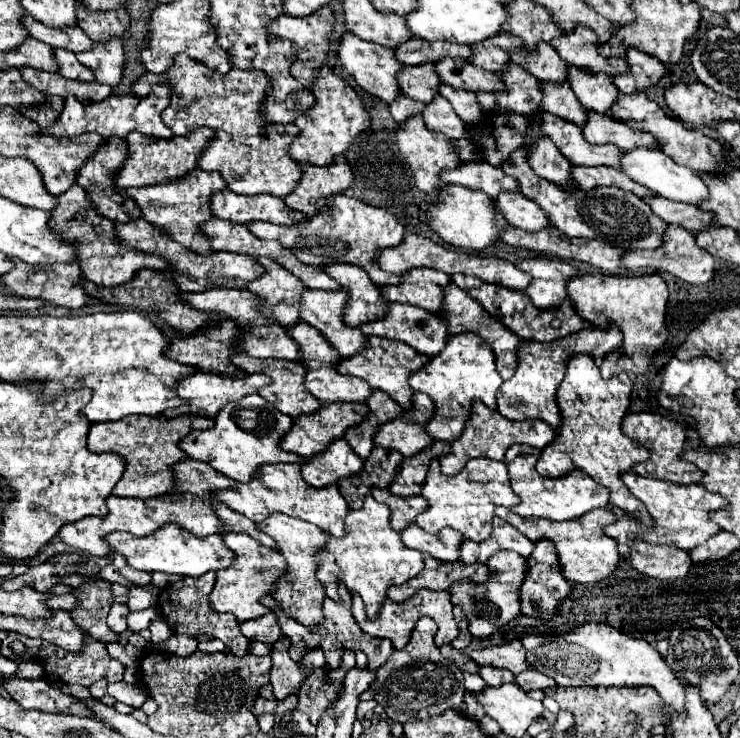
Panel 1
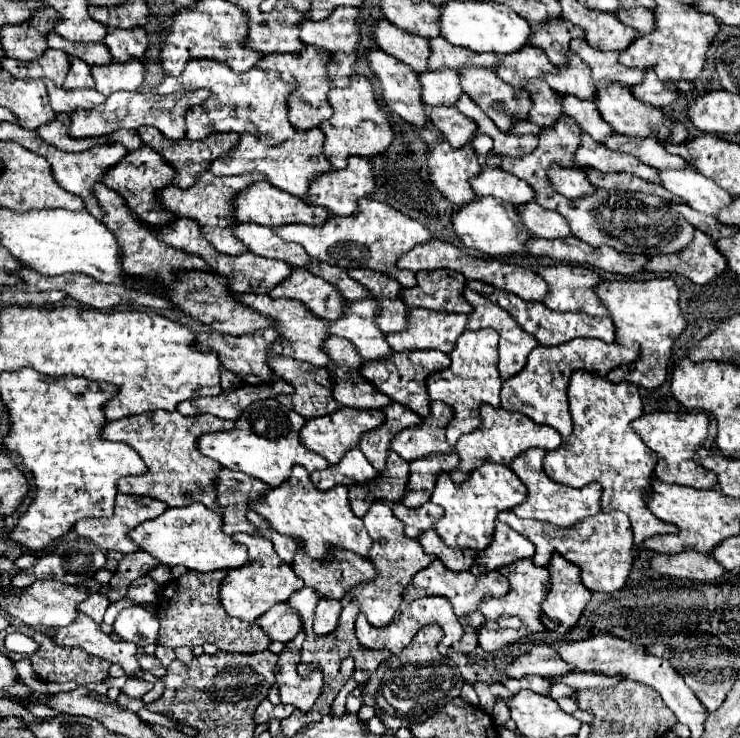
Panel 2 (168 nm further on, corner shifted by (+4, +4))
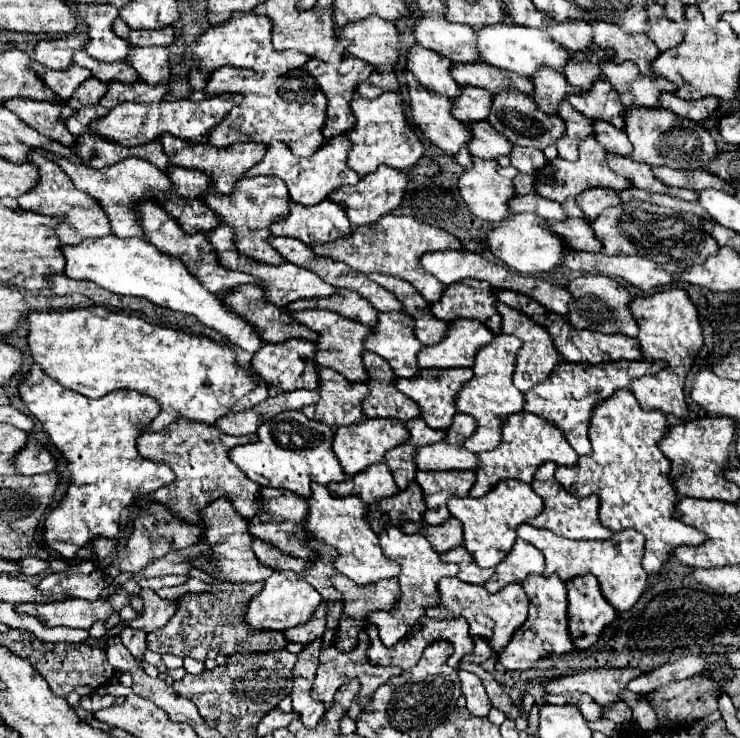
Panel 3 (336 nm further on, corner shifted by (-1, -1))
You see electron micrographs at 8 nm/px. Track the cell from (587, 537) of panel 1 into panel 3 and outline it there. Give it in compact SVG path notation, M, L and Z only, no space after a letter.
M521 524L517 528L517 536L523 538L525 542L533 544L539 548L545 556L545 572L543 576L557 574L561 580L569 580L573 576L591 572L601 586L601 592L605 600L615 608L615 610L629 610L643 590L647 588L647 572L641 568L641 556L643 556L643 536L639 532L621 530L615 532L609 540L569 540L561 538L549 530L533 528L529 524Z

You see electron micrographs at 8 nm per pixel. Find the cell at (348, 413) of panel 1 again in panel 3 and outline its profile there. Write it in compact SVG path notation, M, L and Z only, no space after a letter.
M365 418L361 424L351 424L349 428L337 428L333 434L333 452L341 462L341 468L347 476L353 476L375 462L383 462L387 450L403 444L409 432L399 420L369 420Z

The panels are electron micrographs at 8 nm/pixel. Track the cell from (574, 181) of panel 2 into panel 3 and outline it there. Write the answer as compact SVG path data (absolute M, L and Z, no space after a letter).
M587 188L577 196L577 206L583 210L585 220L595 220L605 208L621 204L621 198L613 190L605 188Z

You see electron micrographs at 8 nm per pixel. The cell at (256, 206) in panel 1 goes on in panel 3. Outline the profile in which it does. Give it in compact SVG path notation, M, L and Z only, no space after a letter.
M323 200L313 208L293 204L287 216L271 224L271 234L291 236L305 244L323 244L351 234L351 224L347 220L345 210L339 204Z

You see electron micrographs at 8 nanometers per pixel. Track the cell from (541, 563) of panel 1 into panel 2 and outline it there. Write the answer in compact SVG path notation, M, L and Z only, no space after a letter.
M560 555L552 557L548 571L552 573L552 591L544 601L542 619L550 631L566 635L576 627L584 607L592 601L592 593L580 579L580 567L560 559Z

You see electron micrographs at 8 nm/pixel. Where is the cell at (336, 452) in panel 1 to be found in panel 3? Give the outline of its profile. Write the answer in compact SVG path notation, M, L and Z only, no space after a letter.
M373 464L373 468L365 468L365 472L359 472L357 476L351 476L343 482L327 484L331 496L357 496L365 504L371 504L379 498L387 498L399 492L389 468L381 464Z

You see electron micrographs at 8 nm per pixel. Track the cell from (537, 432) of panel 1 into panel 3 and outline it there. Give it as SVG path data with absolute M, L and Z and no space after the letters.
M517 412L515 416L507 416L507 420L501 424L501 444L495 450L479 452L477 458L479 458L477 472L475 472L477 480L475 480L473 488L469 490L471 498L481 498L499 480L505 480L505 478L517 478L517 480L523 480L523 482L529 484L535 470L543 462L553 460L559 466L573 466L579 456L569 446L563 432L559 428L555 428L551 422L547 422L547 420L539 418L539 416L533 416L533 414Z

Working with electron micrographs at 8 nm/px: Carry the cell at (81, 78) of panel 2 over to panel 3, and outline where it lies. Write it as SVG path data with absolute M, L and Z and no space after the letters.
M91 76L89 80L85 80L85 84L81 84L81 88L77 88L77 92L65 104L71 110L79 110L81 106L97 104L105 92L107 92L107 84L97 80L95 76Z

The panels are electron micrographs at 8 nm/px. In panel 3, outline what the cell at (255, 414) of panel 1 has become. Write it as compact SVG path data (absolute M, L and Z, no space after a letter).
M289 410L273 416L273 420L267 420L257 428L257 442L249 442L243 446L235 446L229 450L229 458L233 458L233 464L245 472L245 476L259 486L273 486L273 488L285 488L295 492L301 498L307 498L309 484L329 484L329 482L343 482L347 476L337 460L337 456L331 450L331 438L333 428L309 420L299 410Z

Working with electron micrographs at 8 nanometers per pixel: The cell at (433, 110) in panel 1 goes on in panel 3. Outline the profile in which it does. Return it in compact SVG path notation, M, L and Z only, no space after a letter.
M481 120L477 124L467 124L473 132L473 140L469 142L469 154L475 158L497 158L499 154L509 154L511 142L501 136L489 122Z

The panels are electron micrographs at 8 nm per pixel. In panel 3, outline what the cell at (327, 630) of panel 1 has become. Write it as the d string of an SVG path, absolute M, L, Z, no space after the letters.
M323 600L325 608L329 608L329 616L327 616L327 630L323 634L323 648L321 648L321 656L319 656L319 666L317 666L317 676L315 676L315 682L313 682L313 692L315 692L315 698L321 700L325 706L329 706L333 702L333 694L337 692L337 688L341 684L345 684L347 680L351 678L359 678L361 680L361 694L363 696L373 696L373 692L377 690L377 686L385 684L391 676L399 674L401 668L381 668L381 666L375 666L375 664L369 664L367 660L367 634L365 630L361 630L361 636L359 636L359 644L357 648L353 648L353 652L339 652L333 644L333 636L335 636L335 628L337 628L337 622L339 622L339 616L341 616L341 604L339 602L333 602L333 600Z

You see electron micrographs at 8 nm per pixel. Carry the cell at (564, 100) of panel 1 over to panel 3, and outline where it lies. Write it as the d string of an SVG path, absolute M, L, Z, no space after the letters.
M593 120L593 132L595 132L595 140L599 144L603 144L603 148L607 152L615 152L615 154L627 156L633 150L633 146L629 144L629 138L625 136L625 132L623 130L617 130L609 122Z

